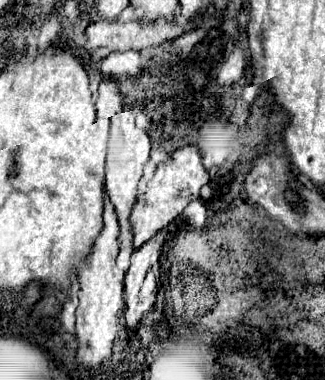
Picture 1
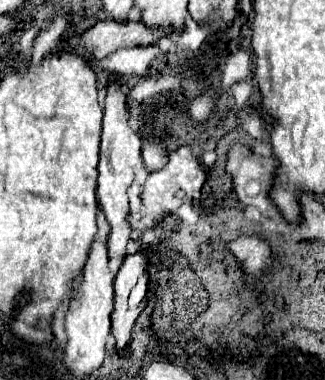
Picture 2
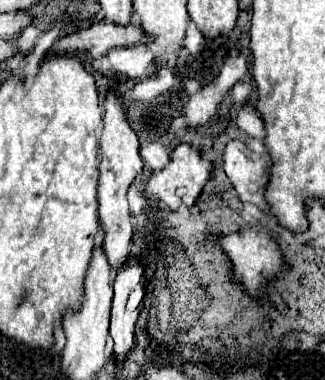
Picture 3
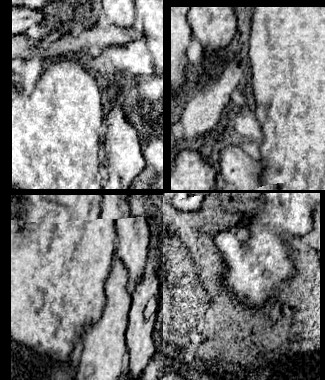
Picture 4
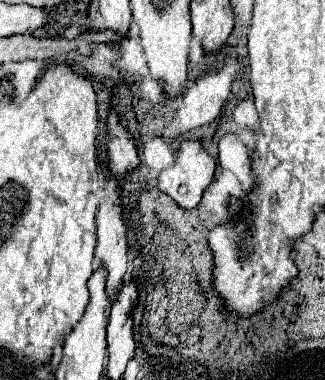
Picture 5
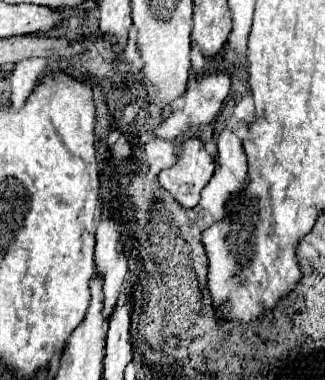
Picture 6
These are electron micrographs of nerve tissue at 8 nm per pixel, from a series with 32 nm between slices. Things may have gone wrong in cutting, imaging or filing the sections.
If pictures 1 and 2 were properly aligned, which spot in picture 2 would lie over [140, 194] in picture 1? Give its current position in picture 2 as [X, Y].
[132, 197]

